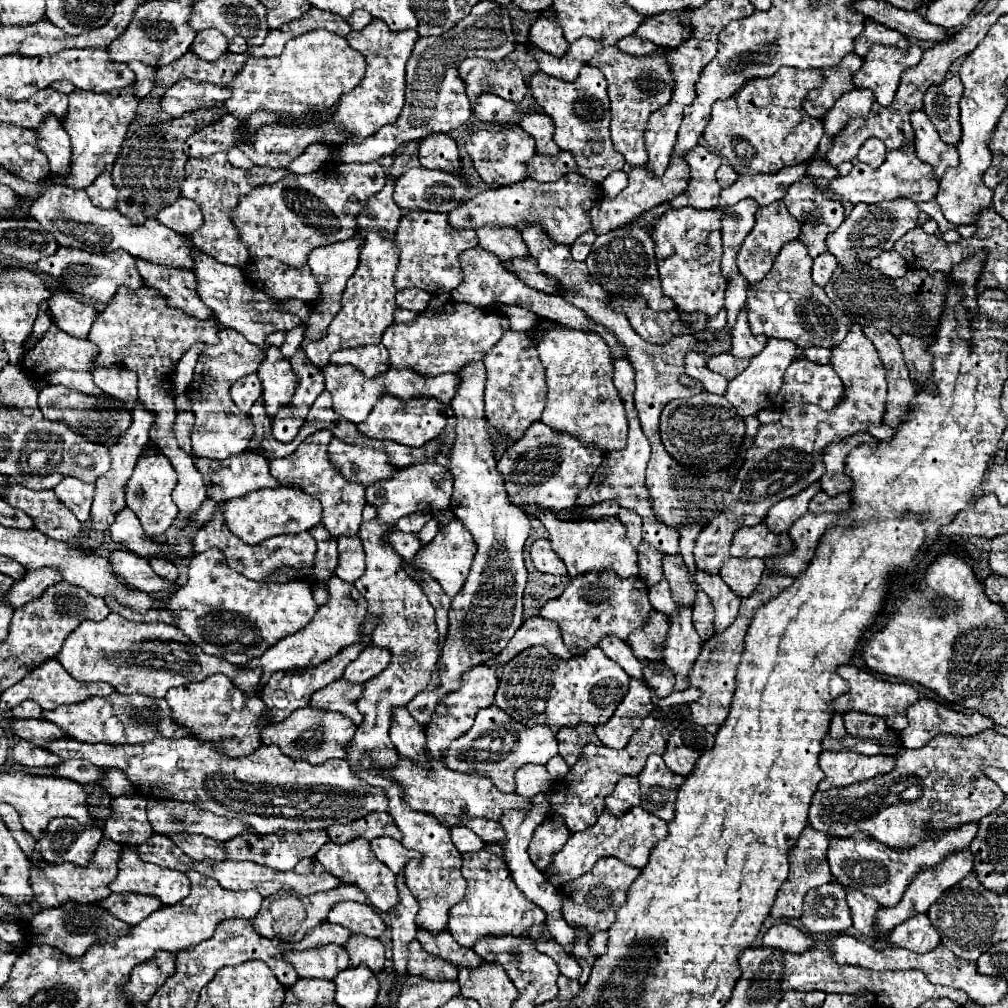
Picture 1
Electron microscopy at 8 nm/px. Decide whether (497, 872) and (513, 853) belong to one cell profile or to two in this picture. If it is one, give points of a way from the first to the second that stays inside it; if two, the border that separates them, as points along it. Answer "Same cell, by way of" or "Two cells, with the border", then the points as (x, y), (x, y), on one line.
Two cells, with the border (501, 842), (502, 857), (510, 870), (514, 883), (532, 903), (538, 905), (546, 913), (546, 920), (542, 927)

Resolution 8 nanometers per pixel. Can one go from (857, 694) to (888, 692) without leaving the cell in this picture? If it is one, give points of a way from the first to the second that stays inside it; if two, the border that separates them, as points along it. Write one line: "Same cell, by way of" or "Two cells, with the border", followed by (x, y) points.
Same cell, by way of (858, 698)

